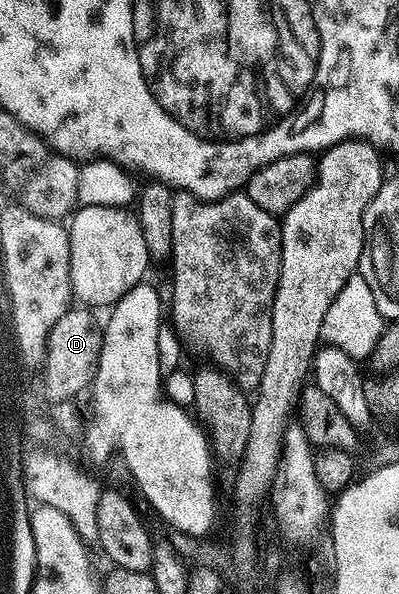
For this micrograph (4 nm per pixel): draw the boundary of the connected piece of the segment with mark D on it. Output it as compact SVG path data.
M72 307L54 324L49 333L50 359L48 359L48 393L54 399L63 399L66 403L74 400L93 384L95 371L98 369L100 351L103 347L103 328L96 323L93 313L86 307Z

